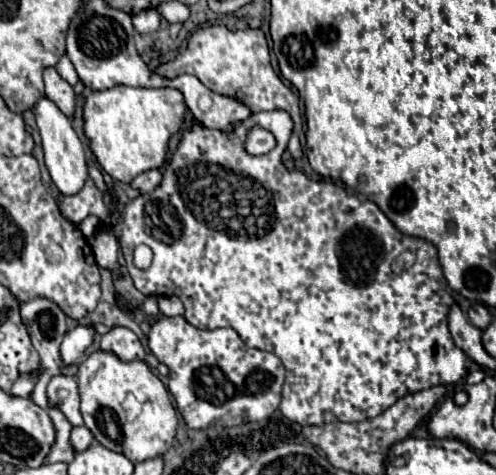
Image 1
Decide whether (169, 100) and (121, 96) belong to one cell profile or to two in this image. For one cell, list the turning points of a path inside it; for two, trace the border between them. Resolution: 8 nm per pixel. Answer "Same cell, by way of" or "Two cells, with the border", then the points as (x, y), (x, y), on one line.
Same cell, by way of (169, 99)

